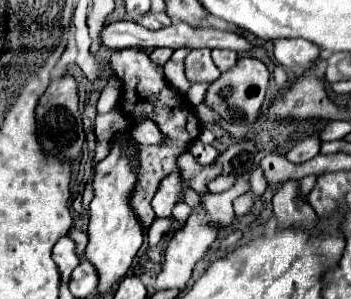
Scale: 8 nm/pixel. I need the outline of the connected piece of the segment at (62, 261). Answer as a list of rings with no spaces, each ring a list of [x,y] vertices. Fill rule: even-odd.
[[[69,235],[61,237],[55,243],[55,247],[53,247],[53,259],[55,259],[55,263],[57,263],[59,271],[61,271],[63,281],[67,283],[69,277],[71,277],[71,273],[73,273],[73,269],[79,265],[79,257],[75,253],[75,241]],[[69,251],[73,251],[73,253],[69,253]]]

